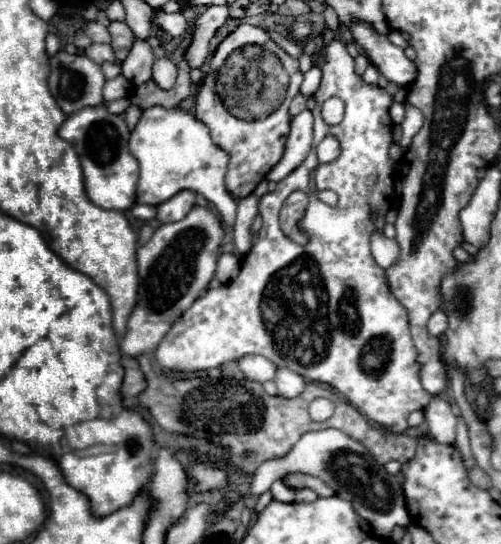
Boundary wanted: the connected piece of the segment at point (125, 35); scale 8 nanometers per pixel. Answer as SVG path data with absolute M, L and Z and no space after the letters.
M111 21L109 33L111 33L111 37L113 37L111 47L113 47L113 51L115 51L117 61L125 61L125 57L127 57L129 51L131 51L131 45L133 45L133 41L135 41L131 29L129 29L125 23L121 23L121 21Z

